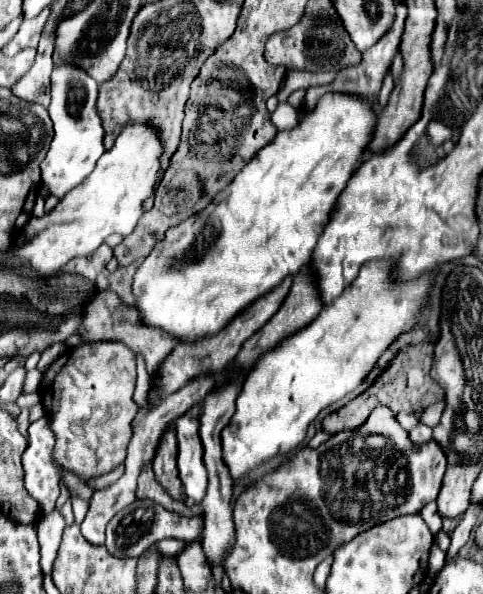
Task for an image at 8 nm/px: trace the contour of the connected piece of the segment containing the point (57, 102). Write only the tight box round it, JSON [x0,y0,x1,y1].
[41,67,103,197]

